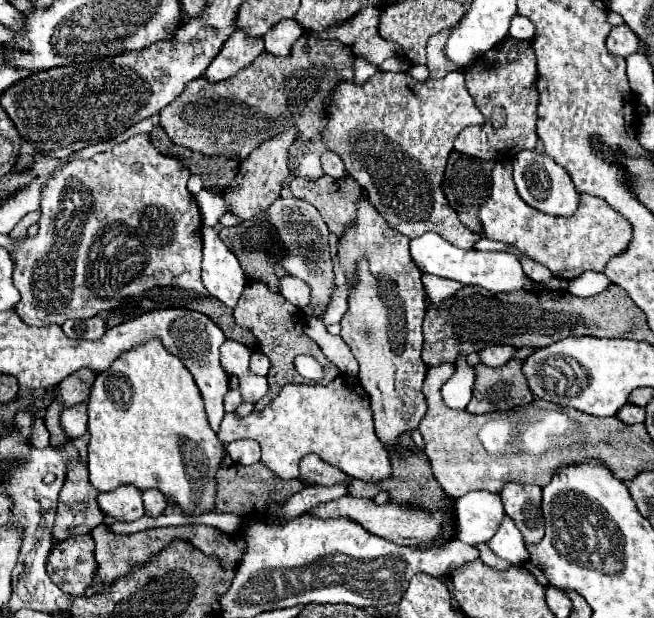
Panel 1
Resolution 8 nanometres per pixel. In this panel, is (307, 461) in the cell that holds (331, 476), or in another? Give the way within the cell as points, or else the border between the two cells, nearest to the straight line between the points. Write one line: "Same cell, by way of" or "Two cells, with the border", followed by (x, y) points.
Same cell, by way of (320, 468)

